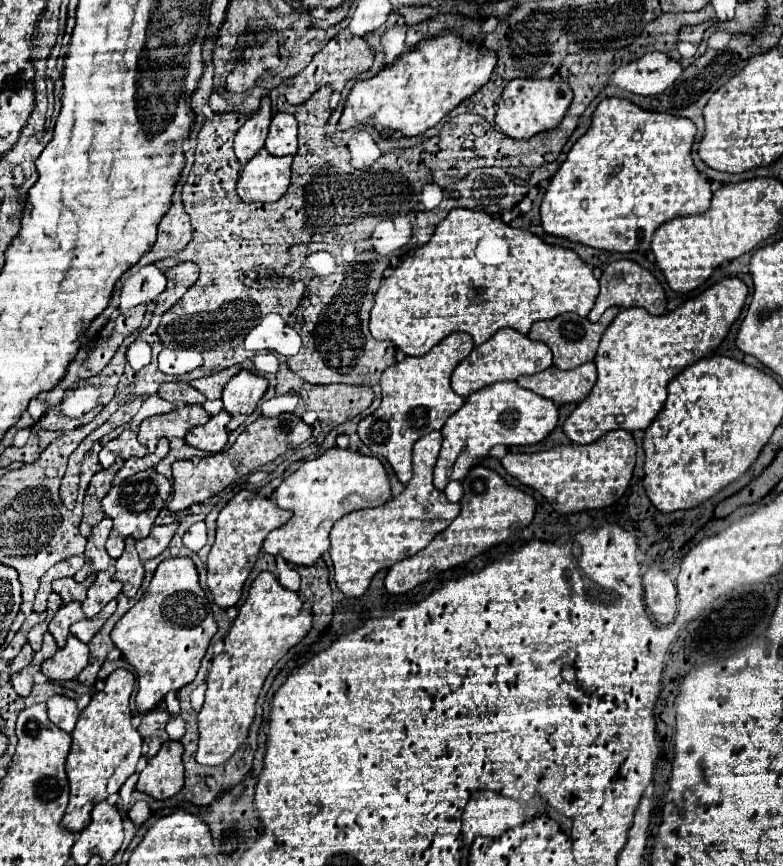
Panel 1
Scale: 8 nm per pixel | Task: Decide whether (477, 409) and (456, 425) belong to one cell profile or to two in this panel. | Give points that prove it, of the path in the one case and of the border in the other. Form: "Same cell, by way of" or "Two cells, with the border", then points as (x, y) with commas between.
Same cell, by way of (453, 424)

